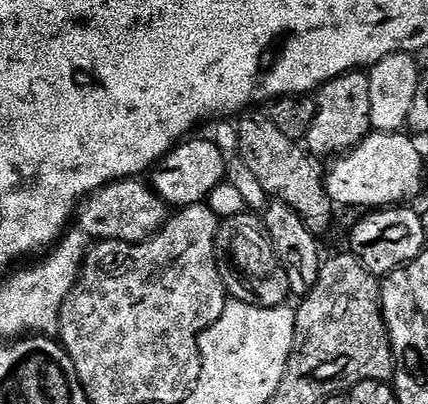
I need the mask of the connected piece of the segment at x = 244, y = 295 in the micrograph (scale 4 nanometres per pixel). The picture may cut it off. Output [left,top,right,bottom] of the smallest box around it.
[216,212,291,308]

